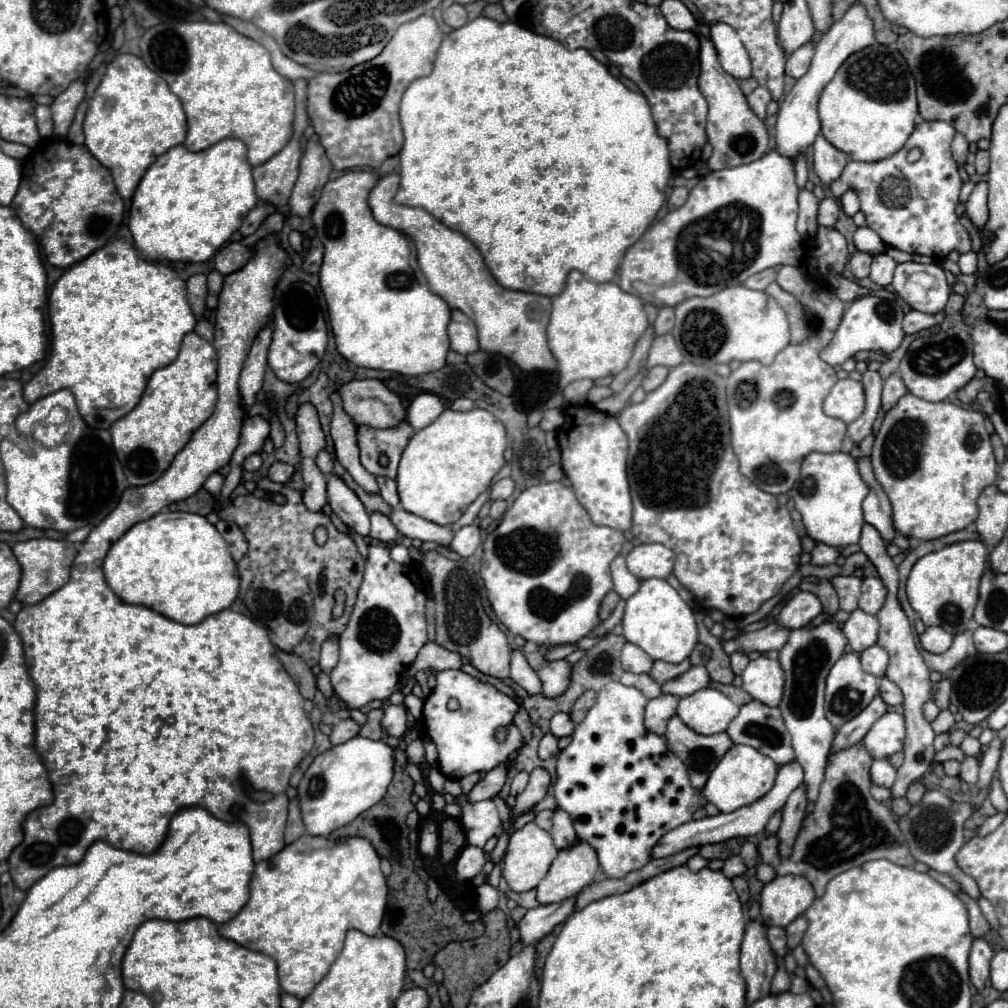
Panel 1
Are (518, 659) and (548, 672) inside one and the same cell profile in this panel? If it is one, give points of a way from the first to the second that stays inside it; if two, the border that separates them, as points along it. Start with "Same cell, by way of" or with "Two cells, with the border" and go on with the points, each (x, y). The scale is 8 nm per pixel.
Two cells, with the border (526, 653), (530, 667), (532, 667), (532, 669), (536, 671), (538, 677), (540, 677), (540, 681), (542, 681), (541, 694)

